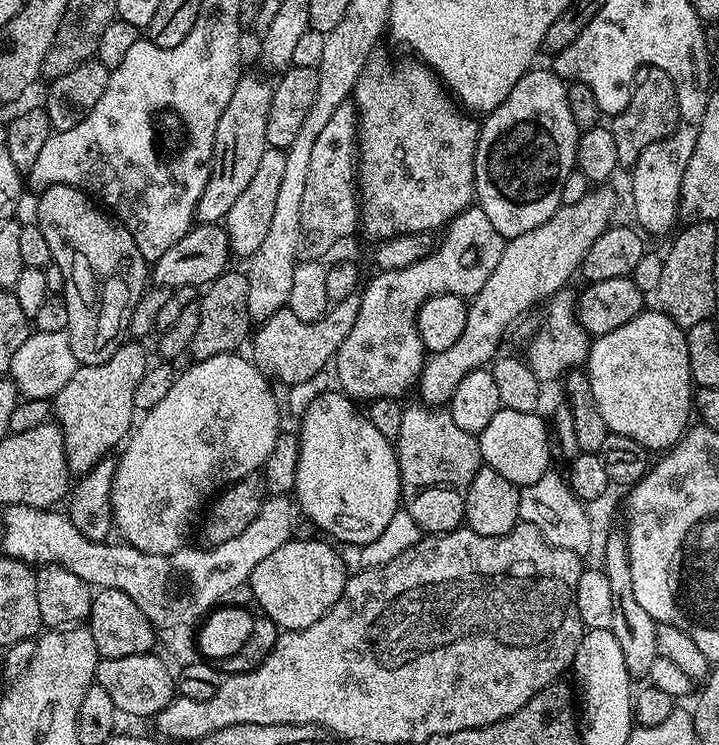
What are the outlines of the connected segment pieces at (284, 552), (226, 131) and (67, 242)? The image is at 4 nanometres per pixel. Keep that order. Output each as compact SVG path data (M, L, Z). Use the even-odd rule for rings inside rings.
M324 538L290 539L254 566L250 581L252 596L260 607L259 611L271 618L277 628L297 632L306 626L314 626L314 622L318 622L318 618L325 616L334 602L342 598L350 572L344 569L343 558L331 546Z
M241 75L238 86L234 86L234 94L230 94L230 102L226 102L226 110L222 110L222 118L218 118L218 130L214 134L214 154L210 178L206 182L206 190L202 190L202 198L198 198L196 207L196 224L219 224L224 215L238 202L238 194L246 190L250 178L258 171L258 162L262 159L266 142L266 118L270 114L270 98L273 85L267 84L260 76Z
M55 184L43 189L39 196L36 223L49 243L53 263L62 269L62 295L69 315L65 332L72 354L81 367L101 365L108 362L125 341L133 306L140 301L150 280L149 263L142 258L141 250L135 245L133 235L126 230L124 224L100 207L83 189Z

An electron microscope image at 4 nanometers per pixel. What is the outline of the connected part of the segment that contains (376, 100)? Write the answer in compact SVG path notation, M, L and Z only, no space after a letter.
M379 58L369 60L356 83L354 105L359 127L358 189L362 232L373 236L376 242L415 232L435 233L436 220L446 226L458 213L468 209L476 191L474 158L480 124L461 111L444 87L444 81L427 64L412 58L396 65Z

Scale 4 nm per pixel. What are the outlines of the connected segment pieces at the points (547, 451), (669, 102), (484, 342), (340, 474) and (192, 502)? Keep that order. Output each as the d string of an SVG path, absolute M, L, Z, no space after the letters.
M500 408L486 430L478 433L480 442L480 458L487 467L498 470L506 482L517 486L538 482L550 471L548 464L554 456L554 448L550 443L550 428L544 425L544 420L536 412L523 412L522 410L510 410Z
M642 66L634 74L632 93L628 95L626 106L610 120L614 142L618 146L619 167L630 170L638 162L638 157L642 155L642 150L646 150L646 146L654 146L654 142L674 134L679 126L678 90L670 74L666 74L666 70L658 66Z
M600 186L597 190L589 190L582 202L574 202L574 206L561 206L542 226L534 230L526 230L526 234L511 237L502 250L502 259L494 266L494 274L486 278L486 286L478 290L478 294L468 300L466 314L466 330L446 350L431 353L424 361L424 369L420 372L418 381L419 399L428 406L444 406L452 399L454 390L458 390L462 378L474 370L485 367L501 351L500 339L508 332L508 327L519 318L523 312L528 312L536 303L547 301L565 287L564 284L572 275L580 272L580 263L586 258L586 250L594 246L594 238L602 234L613 223L612 215L616 212L616 196L608 186Z
M339 390L324 392L309 402L308 409L304 412L304 421L298 427L300 453L294 498L303 515L312 520L325 537L361 546L374 542L386 530L386 526L390 525L390 518L402 508L402 501L400 463L393 441L387 440L374 427L374 422L370 422L367 415L355 407L359 408Z
M227 352L226 354L218 354L214 358L192 362L192 365L185 372L181 371L177 375L174 386L170 386L166 398L162 398L162 402L158 402L158 406L154 406L154 410L143 413L141 420L144 421L141 424L139 421L135 425L134 431L127 437L126 443L123 445L123 448L125 447L124 453L118 456L116 463L114 486L112 487L112 519L115 531L117 533L121 532L124 535L121 537L127 543L133 544L140 552L169 556L185 547L189 543L188 535L192 532L192 523L196 520L196 511L200 507L203 509L217 493L227 488L229 484L237 484L242 478L259 473L263 469L266 458L270 458L270 452L274 449L275 440L278 439L282 431L280 408L276 405L276 396L272 393L273 385L268 377L256 368L247 355L240 355L236 352Z

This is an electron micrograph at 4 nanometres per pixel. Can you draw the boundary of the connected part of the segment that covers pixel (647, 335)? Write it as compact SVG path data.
M645 310L639 312L634 318L630 318L630 322L626 322L626 326L618 326L618 330L610 330L610 334L602 334L591 341L586 361L586 371L590 378L590 386L594 390L594 402L598 402L598 414L602 414L602 422L606 422L609 432L626 434L626 438L634 438L634 442L638 442L642 447L649 450L655 450L655 448L667 450L673 444L677 444L681 436L688 431L690 427L688 415L691 417L694 412L694 385L690 374L690 354L686 354L684 334L685 329L677 326L666 313L659 310L653 310L653 312Z

